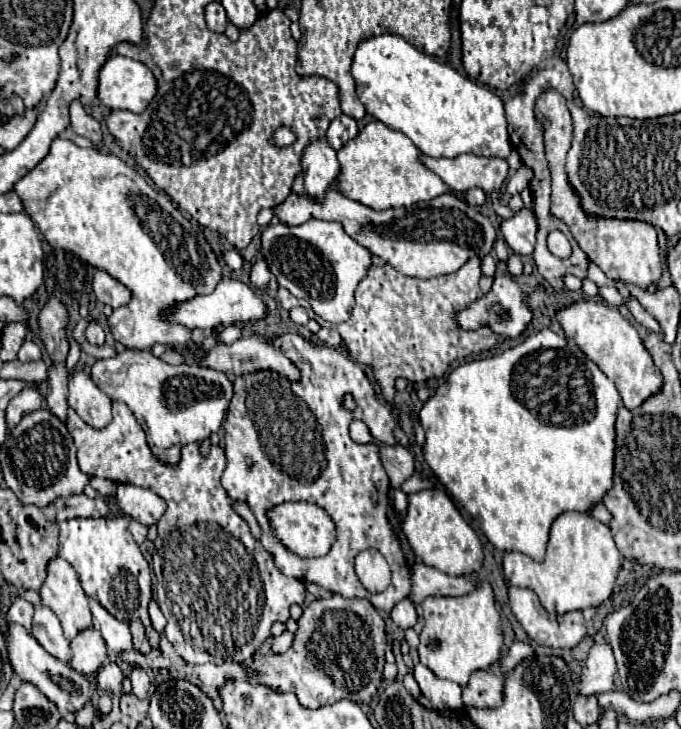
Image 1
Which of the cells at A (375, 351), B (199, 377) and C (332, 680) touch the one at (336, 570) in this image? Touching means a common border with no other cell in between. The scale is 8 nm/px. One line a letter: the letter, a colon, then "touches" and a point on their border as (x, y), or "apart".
A: touches (378, 394)
B: touches (229, 402)
C: touches (360, 598)

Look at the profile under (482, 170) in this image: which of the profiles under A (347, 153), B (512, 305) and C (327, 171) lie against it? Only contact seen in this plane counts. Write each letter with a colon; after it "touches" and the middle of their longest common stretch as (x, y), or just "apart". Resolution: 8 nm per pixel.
A: touches (434, 173)
B: apart
C: apart

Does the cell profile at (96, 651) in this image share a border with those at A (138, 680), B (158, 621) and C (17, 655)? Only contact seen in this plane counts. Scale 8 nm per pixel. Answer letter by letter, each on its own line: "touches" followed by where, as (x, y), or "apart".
A: apart
B: apart
C: touches (76, 669)

